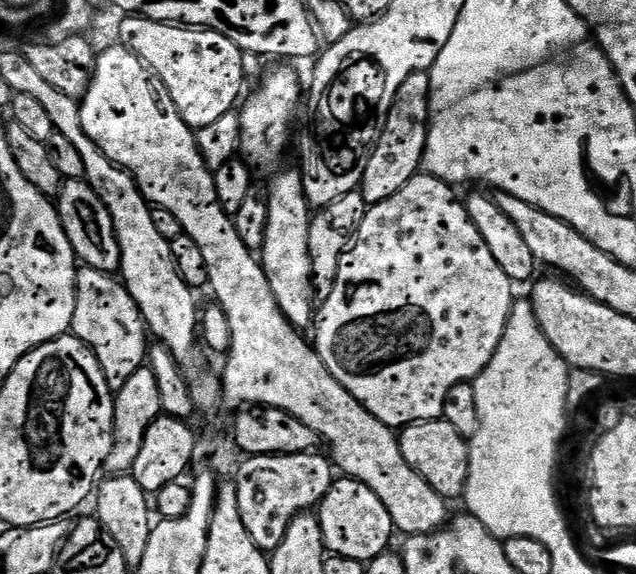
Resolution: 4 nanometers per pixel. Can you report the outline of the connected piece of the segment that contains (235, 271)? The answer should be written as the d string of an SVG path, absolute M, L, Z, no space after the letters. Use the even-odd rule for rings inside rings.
M115 45L98 55L98 63L94 66L94 76L90 88L81 100L80 121L84 133L93 143L116 164L123 167L134 177L134 182L142 190L142 196L154 207L163 207L180 221L183 232L200 245L204 262L208 264L208 287L214 290L217 306L228 313L228 325L232 325L232 345L227 365L220 371L222 381L221 398L230 407L245 408L247 405L259 407L275 407L284 413L292 413L292 417L300 417L308 429L312 429L319 440L330 446L329 458L333 466L343 476L360 481L384 501L384 509L392 517L395 528L403 531L403 536L429 535L446 525L447 500L443 499L424 477L408 461L404 461L404 453L398 444L395 428L384 425L366 408L356 401L332 373L328 373L328 365L318 356L315 344L305 339L303 332L290 324L288 317L280 309L276 301L276 293L272 293L272 285L262 268L259 256L240 241L240 233L236 233L232 215L226 212L217 197L214 184L215 172L207 167L204 157L198 148L198 137L195 128L189 127L180 117L164 81L156 77L146 64L126 47Z

